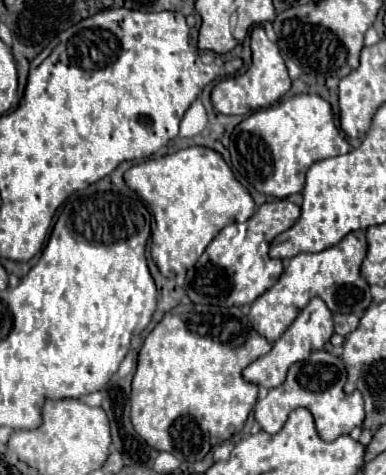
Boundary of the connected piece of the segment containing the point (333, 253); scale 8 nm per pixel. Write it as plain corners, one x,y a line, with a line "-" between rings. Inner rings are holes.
364,231
348,233
336,247
328,247
320,253
300,253
290,259
282,277
264,295
260,295
250,307
250,323
254,329
274,343
294,321
294,317
308,305
312,297
320,297
332,313
354,313
362,315
370,303
370,285
360,277
360,265
366,257
366,237

